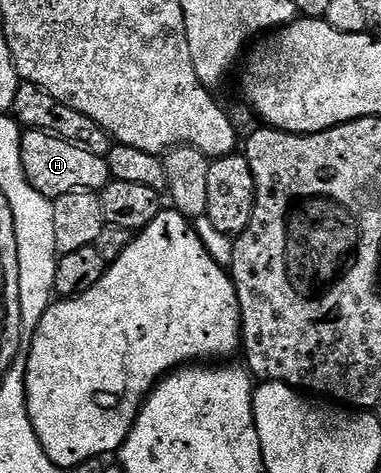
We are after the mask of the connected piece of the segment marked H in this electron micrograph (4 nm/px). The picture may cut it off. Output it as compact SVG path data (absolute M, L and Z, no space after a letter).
M26 130L20 142L20 158L24 158L24 174L40 194L59 200L69 192L101 190L110 183L110 171L105 156L80 150L71 140L61 140L51 132Z

